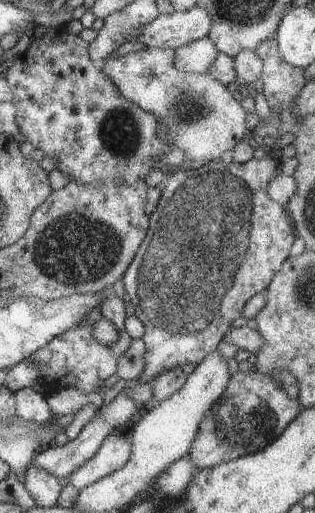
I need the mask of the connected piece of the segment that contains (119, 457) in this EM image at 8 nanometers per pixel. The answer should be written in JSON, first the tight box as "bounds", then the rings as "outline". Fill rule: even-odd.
{"bounds":[69,429,131,489],"outline":[[[128,429],[109,434],[99,451],[83,466],[71,472],[69,484],[83,489],[120,470],[131,458],[131,440]]]}

